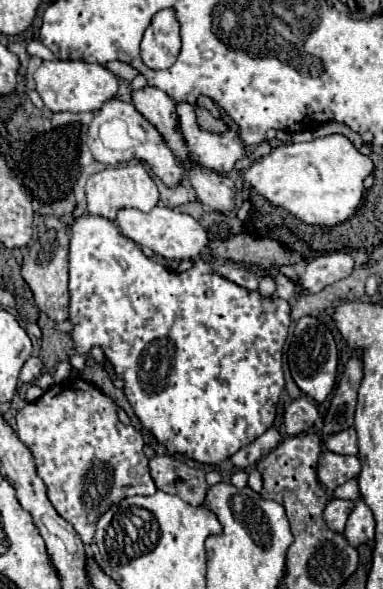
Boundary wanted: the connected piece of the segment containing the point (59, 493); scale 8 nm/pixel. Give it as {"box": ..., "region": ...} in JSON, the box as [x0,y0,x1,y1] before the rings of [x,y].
{"box":[16,377,156,543],"region":[[[82,377],[54,383],[40,399],[18,411],[16,423],[16,433],[32,451],[36,471],[48,487],[48,499],[84,543],[92,543],[96,521],[114,503],[130,495],[156,493],[140,431],[124,427],[118,421],[118,405]]]}

